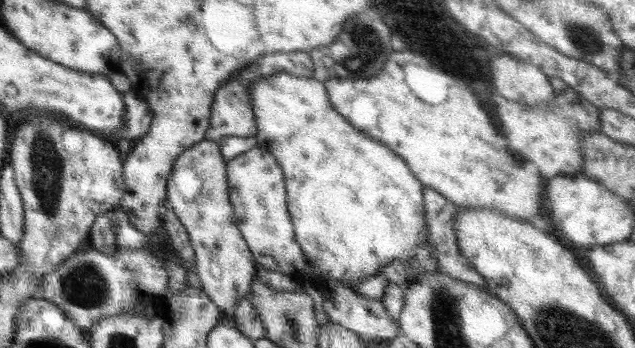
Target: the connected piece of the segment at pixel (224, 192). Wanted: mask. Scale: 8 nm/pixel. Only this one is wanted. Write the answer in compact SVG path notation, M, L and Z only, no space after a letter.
M202 140L183 151L168 177L167 201L182 226L188 232L193 247L194 271L202 283L203 292L228 317L234 315L236 302L250 293L250 283L258 265L235 223L227 185L226 160L215 141Z

